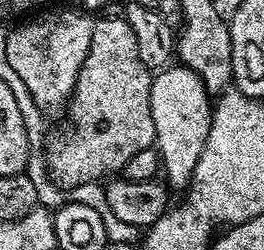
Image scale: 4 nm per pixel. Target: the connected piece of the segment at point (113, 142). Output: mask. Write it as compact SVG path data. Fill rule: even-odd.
M124 16L105 17L102 21L100 18L93 26L87 59L83 59L83 67L69 97L69 130L58 137L50 136L43 149L49 173L59 184L89 185L100 177L120 174L131 155L154 148L156 133L150 102L153 78L154 74L145 66L143 59L139 59L139 43L135 43L135 31L131 31Z

